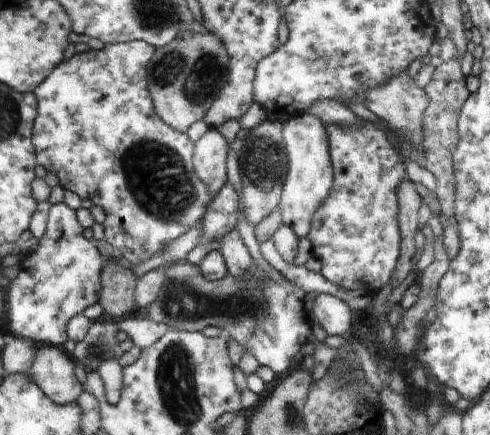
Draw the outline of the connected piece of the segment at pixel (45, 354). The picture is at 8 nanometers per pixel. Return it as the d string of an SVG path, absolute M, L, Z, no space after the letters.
M40 344L27 374L60 406L77 402L82 394L82 384L76 378L74 364L60 347Z

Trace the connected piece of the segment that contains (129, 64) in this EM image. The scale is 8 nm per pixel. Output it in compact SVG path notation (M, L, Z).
M144 41L121 42L118 44L105 44L100 50L91 49L83 53L76 53L66 62L62 62L54 69L48 78L33 92L38 98L40 108L38 116L34 121L33 143L37 146L37 159L42 172L56 174L59 185L64 190L70 190L82 200L88 198L92 203L104 209L105 222L104 240L120 251L121 256L126 258L132 267L138 266L140 262L152 258L154 254L166 250L170 242L174 242L178 236L182 236L186 230L190 230L196 222L201 222L208 210L208 206L214 200L214 194L208 192L208 186L198 178L194 172L193 156L195 151L194 142L184 132L168 126L155 112L153 100L148 92L146 82L146 66L150 62L155 48Z

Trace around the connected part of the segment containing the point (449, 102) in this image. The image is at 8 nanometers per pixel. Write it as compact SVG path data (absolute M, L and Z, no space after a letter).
M448 60L436 67L430 82L423 88L428 94L428 108L424 111L422 118L422 146L426 156L426 170L434 174L437 186L435 195L440 202L440 214L444 220L454 214L455 178L454 167L452 166L454 150L458 146L458 115L464 102L468 100L470 93L466 88L466 77L460 70L460 60Z

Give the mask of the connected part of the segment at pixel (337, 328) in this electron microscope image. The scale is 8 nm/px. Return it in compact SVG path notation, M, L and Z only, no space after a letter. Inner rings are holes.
M319 293L312 302L311 320L316 320L328 335L350 339L352 332L351 308L333 295Z

